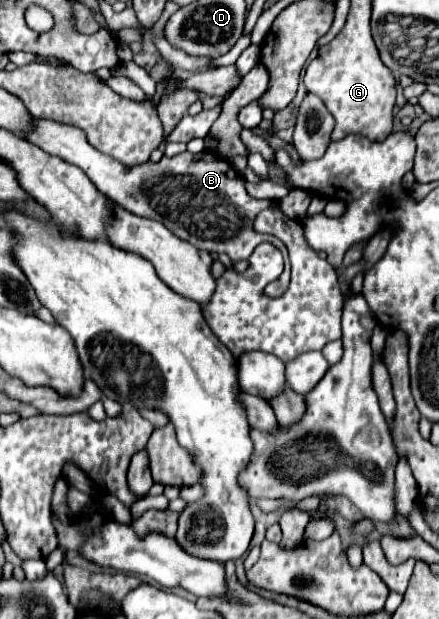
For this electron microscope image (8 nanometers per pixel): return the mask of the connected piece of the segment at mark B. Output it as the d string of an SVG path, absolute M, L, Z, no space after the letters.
M34 118L34 130L28 132L26 140L40 146L48 154L62 158L64 162L82 168L84 174L98 186L98 190L108 194L110 200L136 216L152 218L164 224L172 234L190 242L198 250L206 250L210 254L228 254L234 262L238 262L248 260L260 242L272 242L284 254L284 272L276 282L268 284L264 292L268 296L280 296L288 288L290 262L284 242L272 234L254 230L256 216L268 206L276 206L276 200L252 198L246 190L244 178L234 170L232 164L216 156L212 150L204 150L200 154L186 150L172 158L162 156L160 162L148 160L138 166L124 166L92 148L80 128L38 118Z

